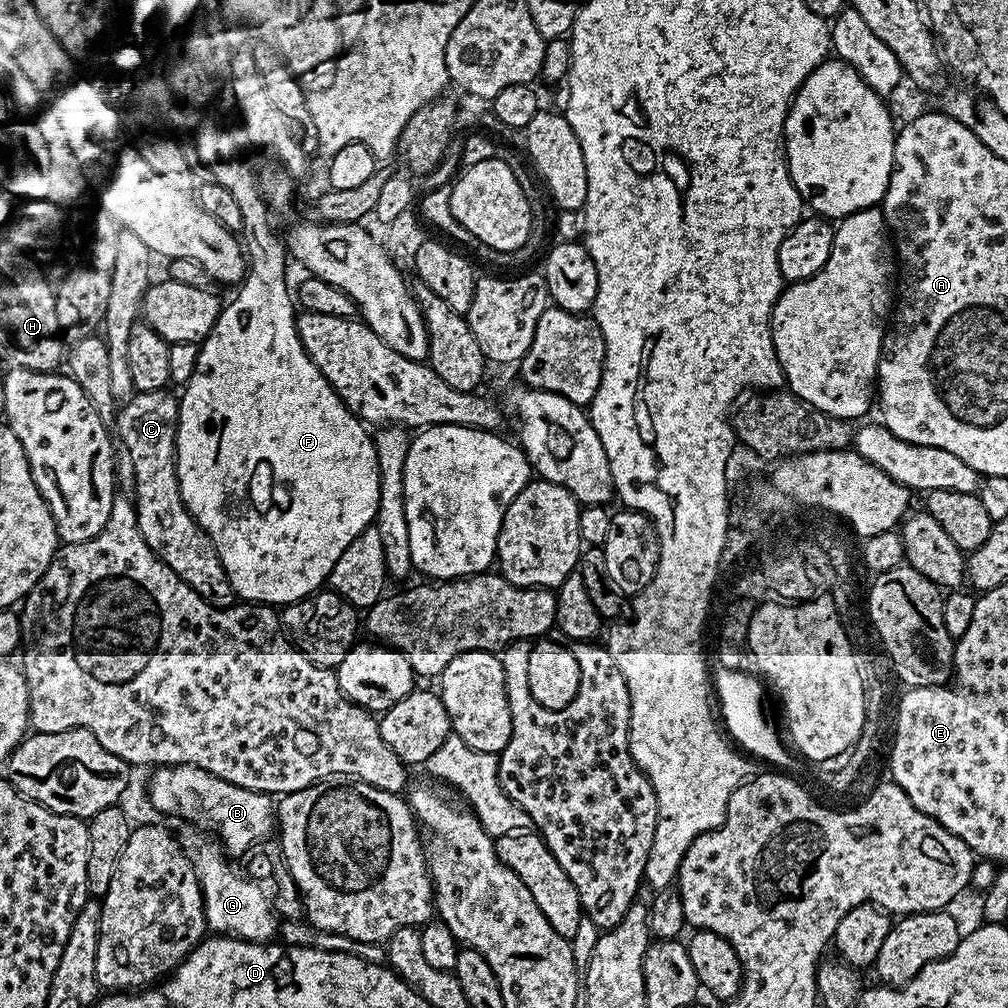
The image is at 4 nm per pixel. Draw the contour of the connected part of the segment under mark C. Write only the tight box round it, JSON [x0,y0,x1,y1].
[114,390,234,608]

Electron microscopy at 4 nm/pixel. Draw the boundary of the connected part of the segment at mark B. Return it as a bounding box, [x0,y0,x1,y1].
[148,764,277,857]

